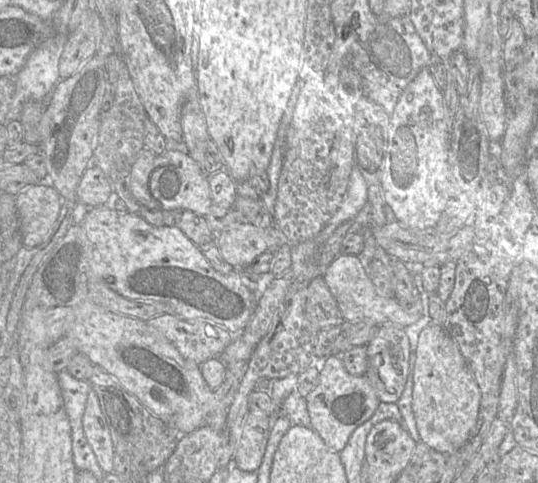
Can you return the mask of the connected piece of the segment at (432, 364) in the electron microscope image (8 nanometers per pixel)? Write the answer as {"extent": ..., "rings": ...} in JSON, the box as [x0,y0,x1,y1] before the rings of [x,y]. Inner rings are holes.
{"extent":[412,318,481,452],"rings":[[[421,318],[412,325],[420,328],[413,376],[412,410],[421,441],[439,452],[457,452],[475,432],[481,401],[479,386],[457,343],[443,324]]]}

